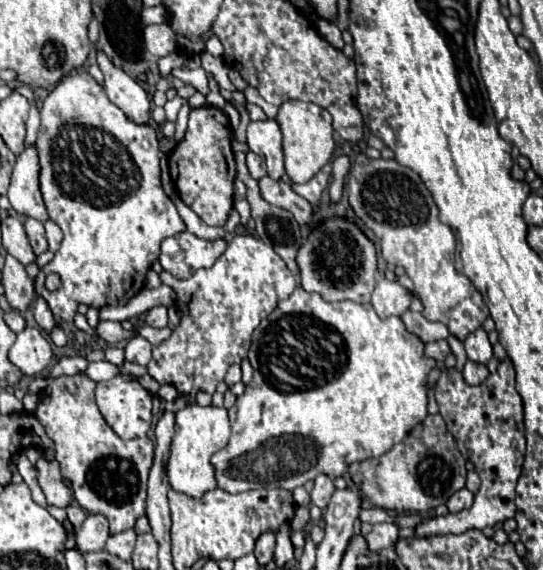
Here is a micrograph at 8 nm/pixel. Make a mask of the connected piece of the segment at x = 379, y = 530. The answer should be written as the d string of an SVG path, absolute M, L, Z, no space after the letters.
M396 522L374 524L372 532L366 536L368 548L370 550L382 550L382 548L394 546L394 542L398 540L398 532L400 532L400 526Z

